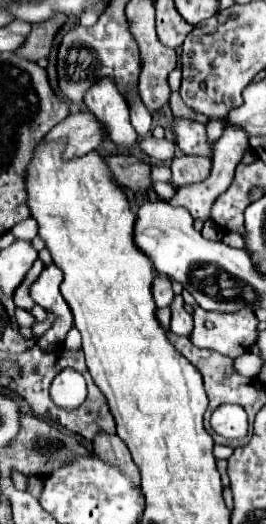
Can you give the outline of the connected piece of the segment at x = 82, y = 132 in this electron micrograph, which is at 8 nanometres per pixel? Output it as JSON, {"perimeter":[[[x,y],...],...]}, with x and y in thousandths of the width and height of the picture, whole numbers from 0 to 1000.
{"perimeter":[[[282,214],[259,218],[244,229],[229,229],[184,256],[184,267],[214,267],[244,260],[252,282],[237,302],[289,302],[342,286],[365,286],[365,279],[387,271],[395,252],[380,248],[380,233],[365,233],[357,218],[335,214]]]}

